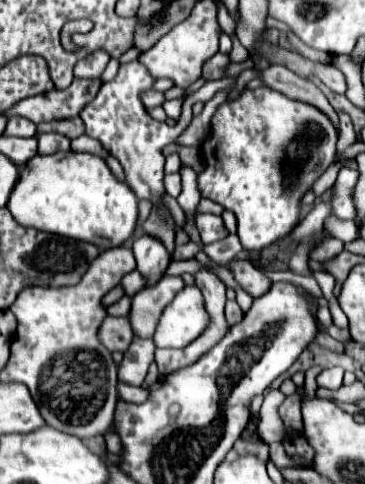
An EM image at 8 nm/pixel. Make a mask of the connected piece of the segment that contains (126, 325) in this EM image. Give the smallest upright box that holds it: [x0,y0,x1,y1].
[99,316,133,352]

